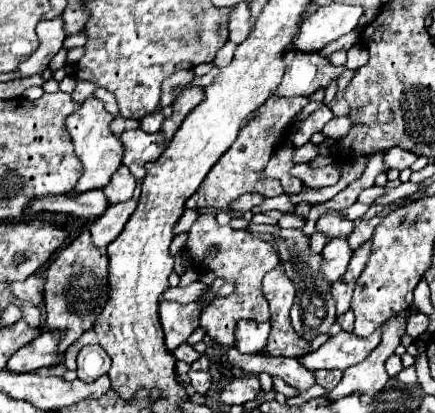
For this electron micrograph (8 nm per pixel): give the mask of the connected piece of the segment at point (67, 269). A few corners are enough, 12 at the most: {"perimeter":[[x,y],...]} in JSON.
{"perimeter":[[80,233],[46,267],[46,325],[64,353],[108,301],[108,255]]}

